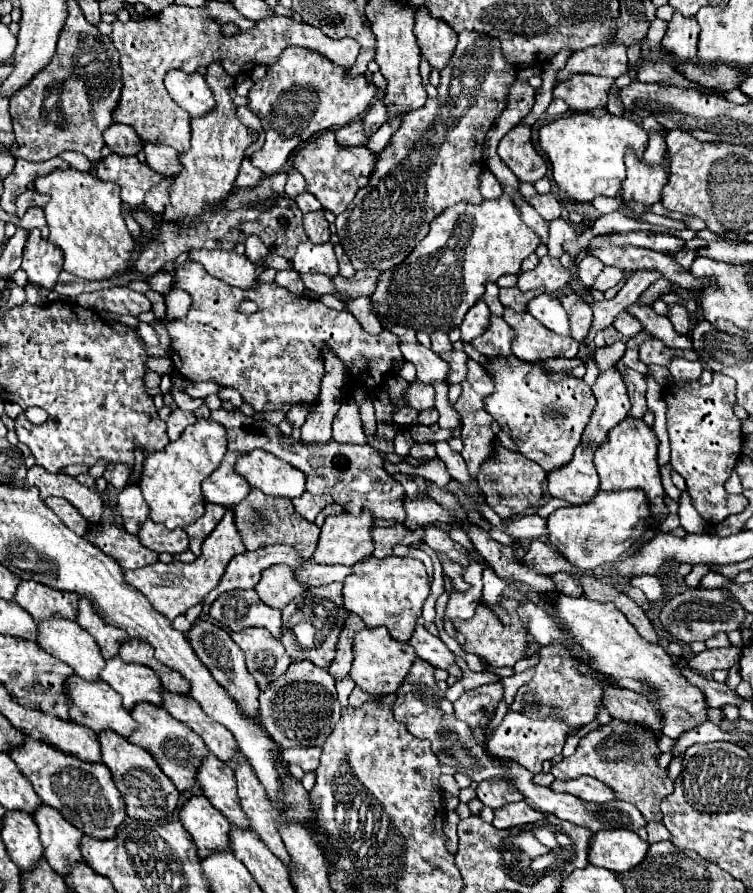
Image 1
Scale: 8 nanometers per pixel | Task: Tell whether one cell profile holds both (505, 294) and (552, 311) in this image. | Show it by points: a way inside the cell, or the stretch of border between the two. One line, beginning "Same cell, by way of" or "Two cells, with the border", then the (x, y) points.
Two cells, with the border (525, 311), (525, 306), (527, 305), (527, 302), (530, 302), (533, 298), (536, 298), (537, 296), (546, 293)

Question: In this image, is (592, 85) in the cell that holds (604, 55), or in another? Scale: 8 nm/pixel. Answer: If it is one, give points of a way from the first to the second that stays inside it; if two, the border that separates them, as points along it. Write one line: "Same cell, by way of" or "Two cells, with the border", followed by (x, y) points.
Two cells, with the border (555, 84), (559, 85), (561, 82), (568, 80), (568, 77), (571, 77), (573, 76), (573, 74), (576, 73), (604, 76), (614, 79)

